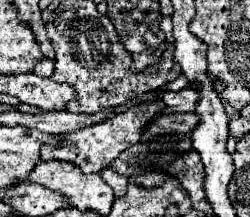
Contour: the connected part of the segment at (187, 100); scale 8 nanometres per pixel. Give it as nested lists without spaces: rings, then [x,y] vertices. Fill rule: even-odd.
[[[192,87],[182,89],[178,93],[168,91],[162,97],[162,101],[166,103],[168,113],[190,113],[190,111],[196,109],[196,99],[198,99],[198,95],[196,95],[196,89],[192,89]]]

